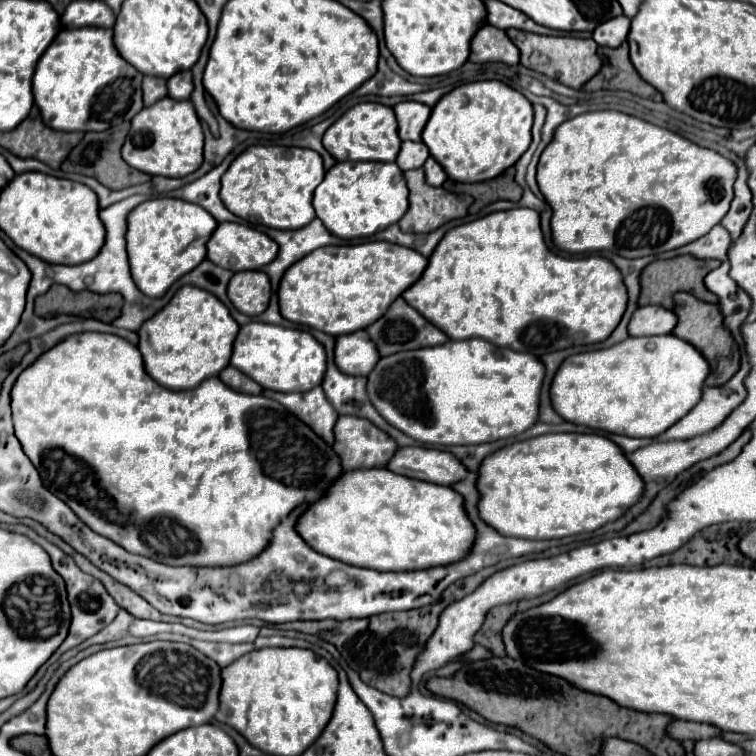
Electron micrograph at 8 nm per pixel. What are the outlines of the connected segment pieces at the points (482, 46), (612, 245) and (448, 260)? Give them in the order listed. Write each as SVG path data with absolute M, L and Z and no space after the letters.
M484 25L472 37L468 61L472 61L472 63L500 61L506 65L518 65L520 53L502 29L496 29L492 25Z
M592 111L558 127L554 141L540 155L536 179L552 207L552 239L558 249L568 253L614 251L636 259L678 249L718 225L728 213L736 173L730 159L668 129L620 111Z
M522 207L490 213L450 229L434 249L422 277L402 297L450 339L480 337L498 347L526 351L536 357L608 339L628 305L622 273L610 259L602 255L560 257L552 253L540 231L540 215Z

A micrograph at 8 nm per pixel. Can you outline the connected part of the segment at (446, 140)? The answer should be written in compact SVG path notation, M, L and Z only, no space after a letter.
M476 81L452 89L434 105L422 141L452 181L478 183L498 177L522 157L532 141L532 119L532 105L520 91L500 81Z

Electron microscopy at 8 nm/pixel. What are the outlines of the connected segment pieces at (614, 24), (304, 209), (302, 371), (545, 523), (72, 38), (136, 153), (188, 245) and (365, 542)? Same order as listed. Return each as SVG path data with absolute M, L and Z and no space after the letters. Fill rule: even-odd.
M624 15L614 17L614 19L598 25L598 29L594 29L594 41L604 47L618 47L626 39L628 29L630 29L628 17L624 17Z
M250 147L222 177L220 197L228 211L242 217L250 225L266 225L272 229L300 229L308 225L316 213L312 193L324 179L324 167L318 153L302 147Z
M248 323L240 327L240 333L234 341L230 365L258 381L264 389L282 393L310 391L324 381L326 351L308 331L270 323Z
M548 433L512 443L502 449L502 453L482 461L478 477L478 487L482 489L482 501L478 503L482 519L500 533L506 533L506 537L522 539L562 539L596 531L622 517L626 509L642 499L644 481L626 459L626 453L614 445L614 441L594 433Z
M62 29L58 37L50 43L36 65L36 73L32 79L34 101L40 109L42 121L56 131L106 131L112 125L122 121L130 121L142 109L142 91L140 91L142 75L126 63L112 41L112 29Z
M164 97L152 107L144 107L138 117L132 121L132 129L122 147L122 159L148 175L162 177L186 177L194 173L204 157L202 157L204 133L200 127L200 119L190 101L170 101Z
M150 199L128 215L128 259L132 279L148 297L162 297L182 275L196 269L206 259L206 243L218 221L200 205L182 199Z
M360 469L342 473L342 481L330 489L326 501L310 505L298 519L298 533L318 553L348 565L370 567L378 571L416 571L440 565L452 565L468 557L474 547L476 529L464 509L464 499L452 487L430 485L426 481L410 481L390 473L390 469Z

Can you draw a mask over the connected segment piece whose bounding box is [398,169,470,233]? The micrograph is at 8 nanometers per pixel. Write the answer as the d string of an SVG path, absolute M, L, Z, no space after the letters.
M414 169L404 173L408 189L410 189L410 209L398 221L400 229L406 233L430 233L438 229L440 225L460 219L466 215L470 197L466 195L466 205L464 197L448 193L442 187L430 187L424 181L424 171Z

